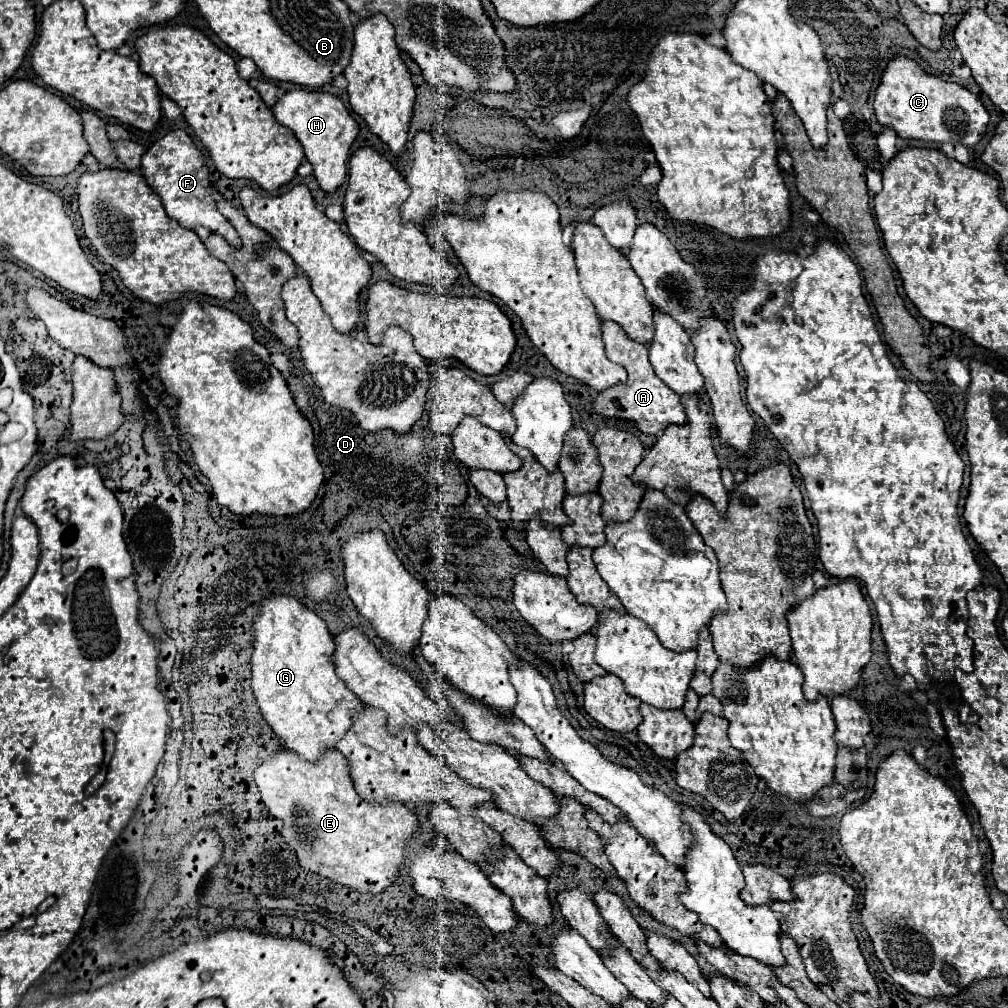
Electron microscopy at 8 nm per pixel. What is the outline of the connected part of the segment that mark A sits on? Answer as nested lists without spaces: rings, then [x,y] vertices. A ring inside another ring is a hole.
[[[603,322],[603,342],[605,342],[605,350],[611,354],[611,362],[623,366],[629,374],[629,380],[625,384],[619,384],[611,390],[597,394],[597,398],[593,400],[595,412],[599,412],[605,418],[635,422],[635,428],[647,436],[655,436],[663,432],[669,424],[677,424],[677,426],[687,424],[687,414],[681,404],[681,398],[657,378],[647,358],[647,348],[643,344],[637,344],[631,338],[627,338],[625,332],[619,328],[619,324],[613,322]]]

